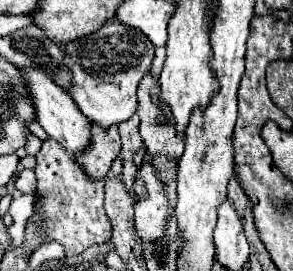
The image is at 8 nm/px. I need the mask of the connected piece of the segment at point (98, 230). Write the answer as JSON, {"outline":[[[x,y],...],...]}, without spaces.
{"outline":[[[47,139],[37,153],[37,203],[35,211],[27,221],[25,229],[25,251],[31,255],[45,239],[57,241],[63,245],[65,255],[79,255],[87,247],[105,243],[111,239],[111,221],[103,207],[103,185],[105,181],[93,181],[85,175],[85,169],[75,161],[75,155],[69,155],[57,141]]]}

